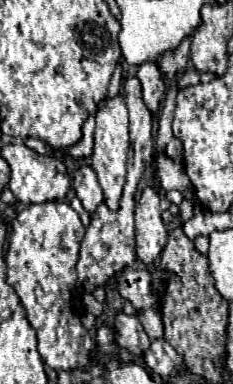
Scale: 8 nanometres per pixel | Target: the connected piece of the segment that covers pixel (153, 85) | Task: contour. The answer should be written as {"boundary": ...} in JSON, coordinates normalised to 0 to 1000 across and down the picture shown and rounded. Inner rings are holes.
{"boundary":[[[614,164],[588,185],[588,206],[614,232],[614,263],[622,263],[631,284],[665,299],[682,289],[691,258],[708,247],[708,216],[700,216],[700,195],[691,195],[682,174],[665,164]]]}

